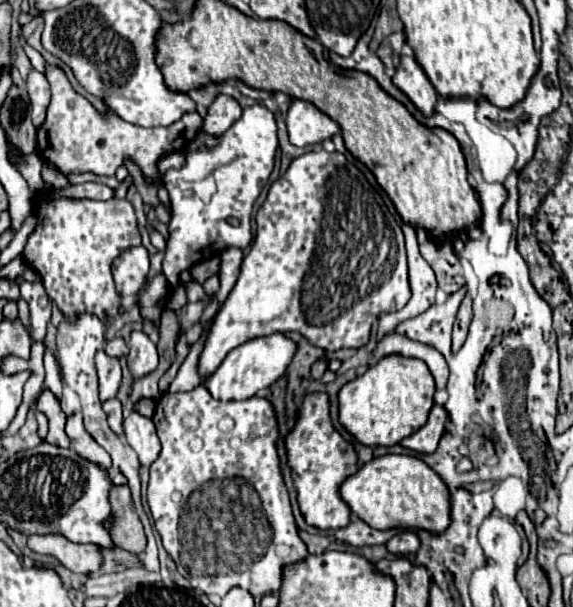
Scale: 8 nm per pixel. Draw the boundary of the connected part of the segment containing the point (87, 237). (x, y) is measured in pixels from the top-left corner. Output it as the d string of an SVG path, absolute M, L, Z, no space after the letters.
M42 193L38 201L38 225L24 247L24 261L42 275L46 293L64 317L72 319L72 315L84 311L110 321L120 307L110 273L112 259L134 245L140 245L140 233L134 209L126 199L52 199L48 193Z

